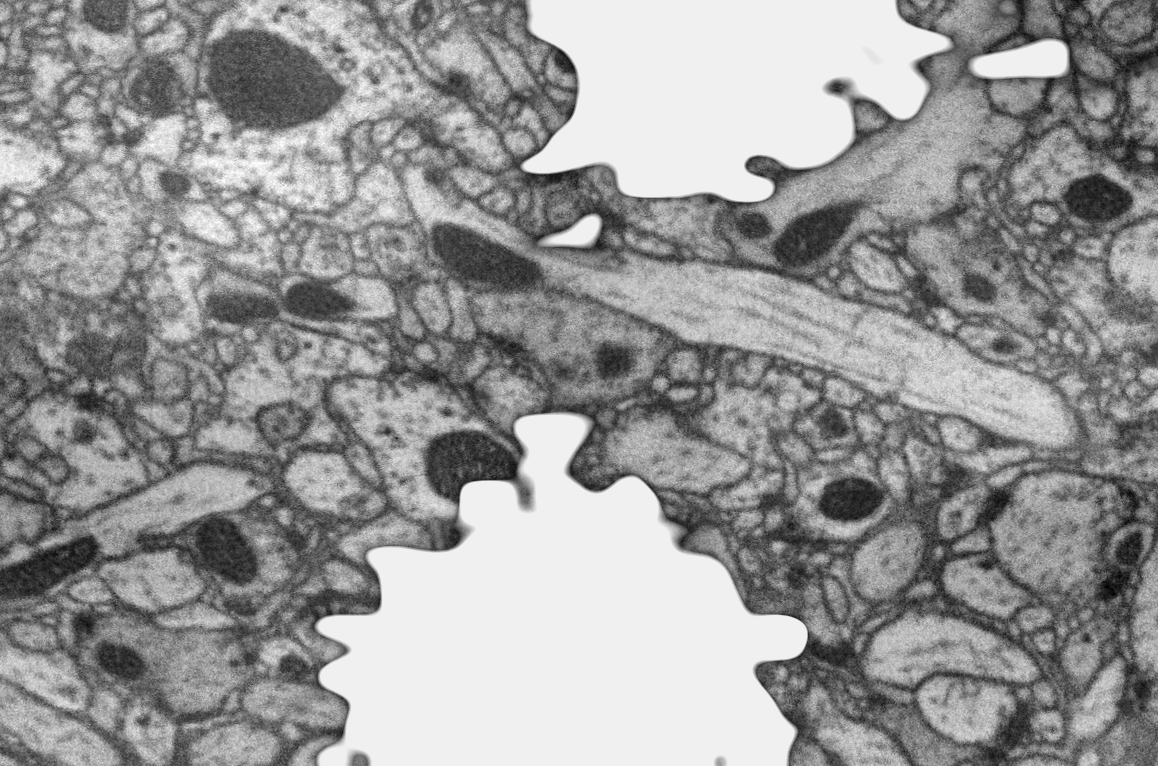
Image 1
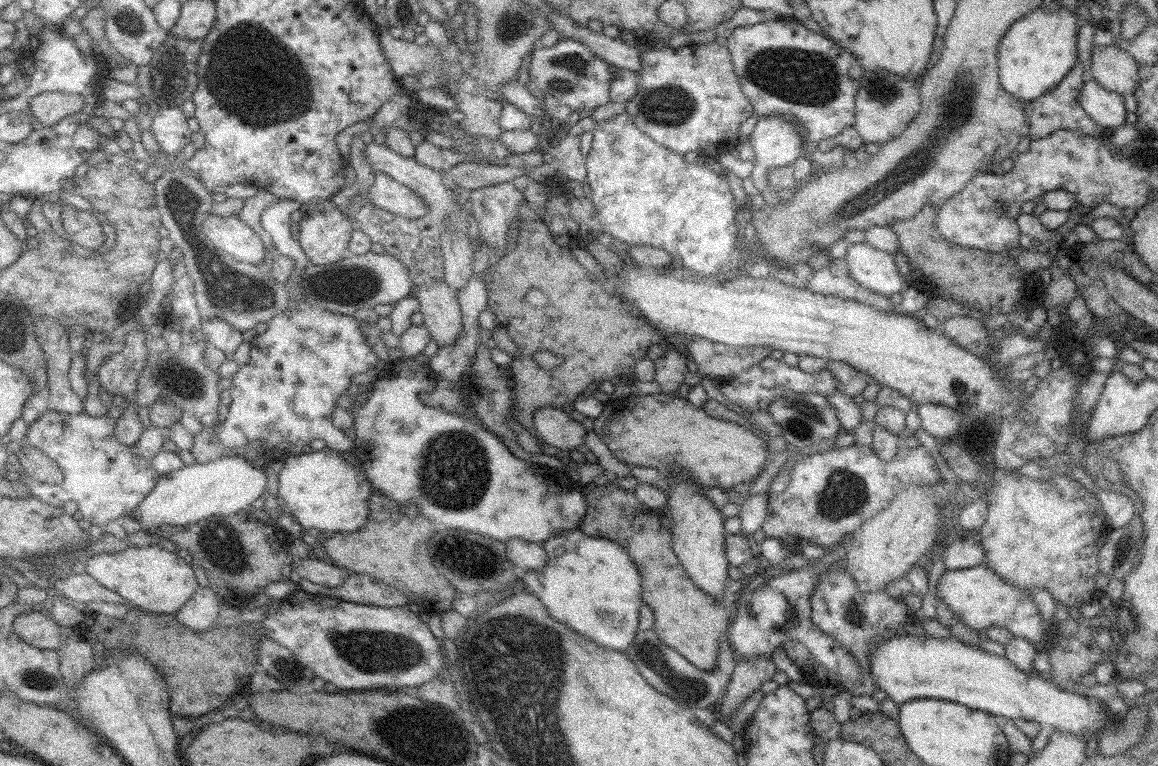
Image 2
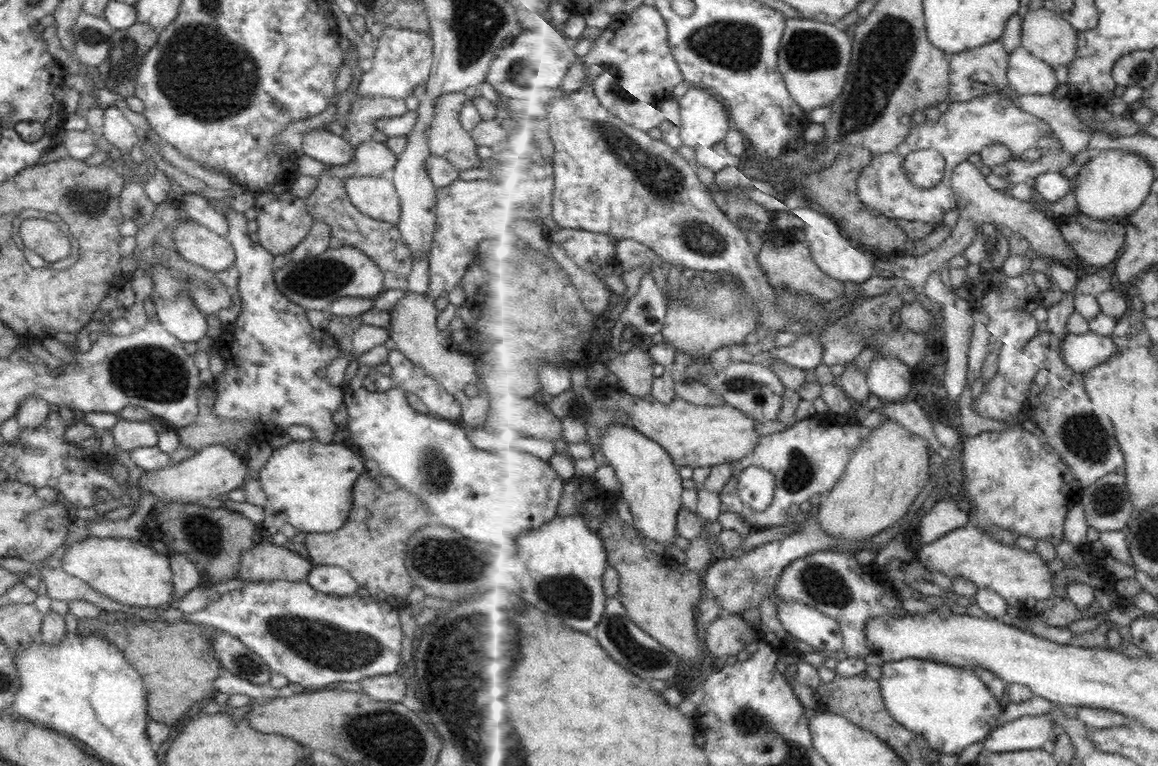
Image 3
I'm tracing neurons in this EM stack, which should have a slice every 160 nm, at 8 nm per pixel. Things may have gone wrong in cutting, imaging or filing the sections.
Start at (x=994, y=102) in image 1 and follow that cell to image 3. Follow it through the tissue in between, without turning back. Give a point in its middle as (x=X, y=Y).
(x=966, y=6)

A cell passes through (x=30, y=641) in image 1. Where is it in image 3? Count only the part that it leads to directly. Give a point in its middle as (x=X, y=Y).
(x=21, y=626)

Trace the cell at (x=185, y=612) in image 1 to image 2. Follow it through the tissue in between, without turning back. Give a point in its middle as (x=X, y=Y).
(x=200, y=614)

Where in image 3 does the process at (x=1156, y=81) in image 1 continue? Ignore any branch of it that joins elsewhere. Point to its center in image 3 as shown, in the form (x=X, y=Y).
(x=1139, y=9)

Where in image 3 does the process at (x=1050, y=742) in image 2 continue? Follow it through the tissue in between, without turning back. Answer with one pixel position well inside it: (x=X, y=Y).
(x=1026, y=733)

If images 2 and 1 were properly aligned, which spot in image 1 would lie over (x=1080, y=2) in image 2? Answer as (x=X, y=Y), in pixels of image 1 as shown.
(x=1072, y=10)

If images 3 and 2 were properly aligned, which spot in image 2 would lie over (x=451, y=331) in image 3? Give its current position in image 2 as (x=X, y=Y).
(x=487, y=334)

